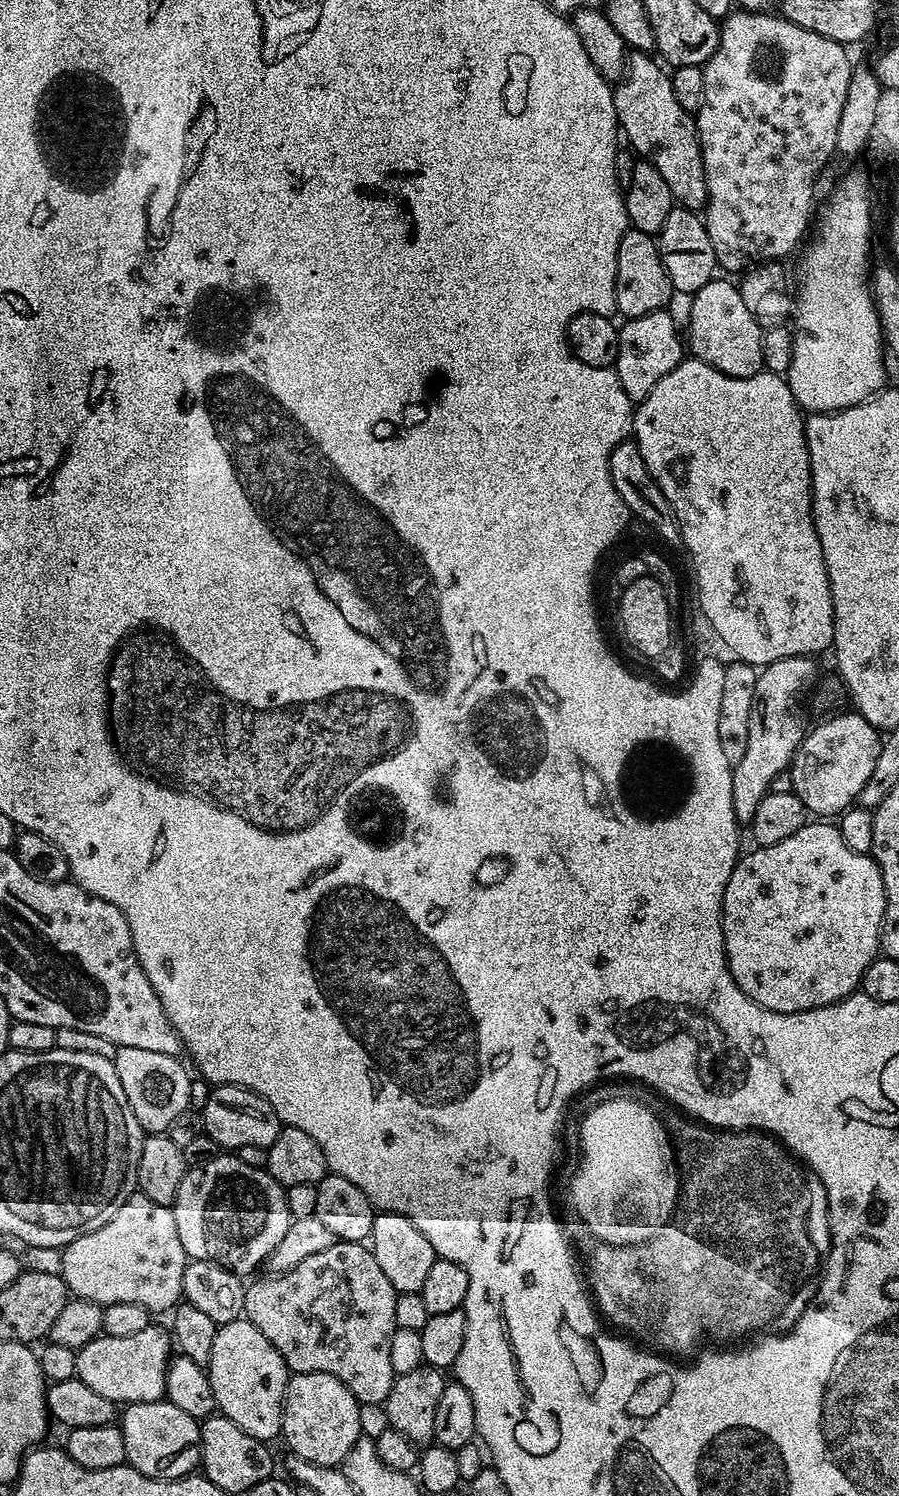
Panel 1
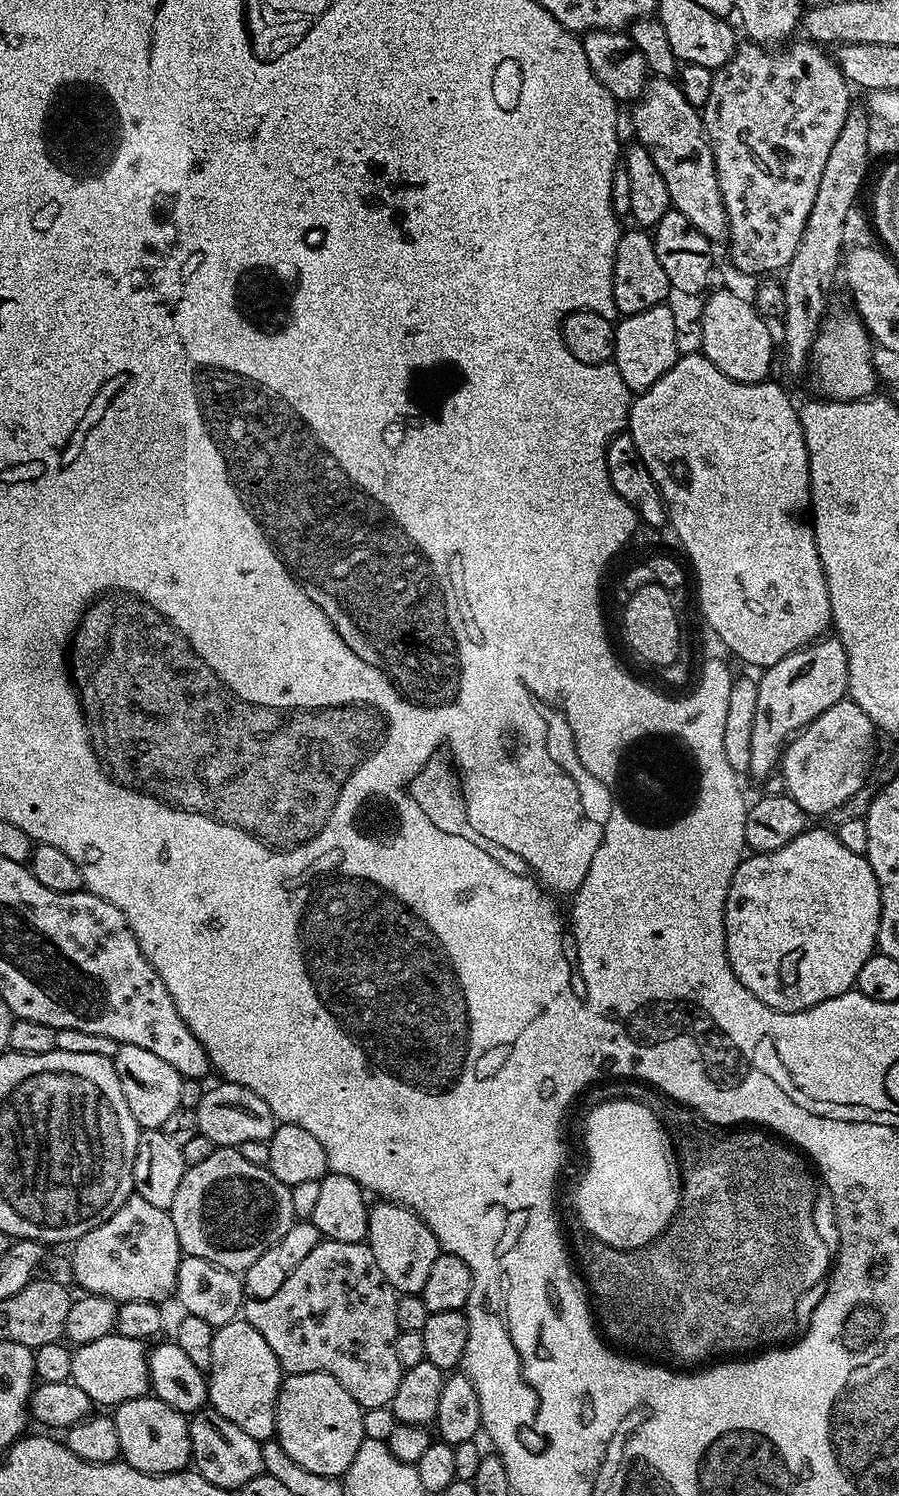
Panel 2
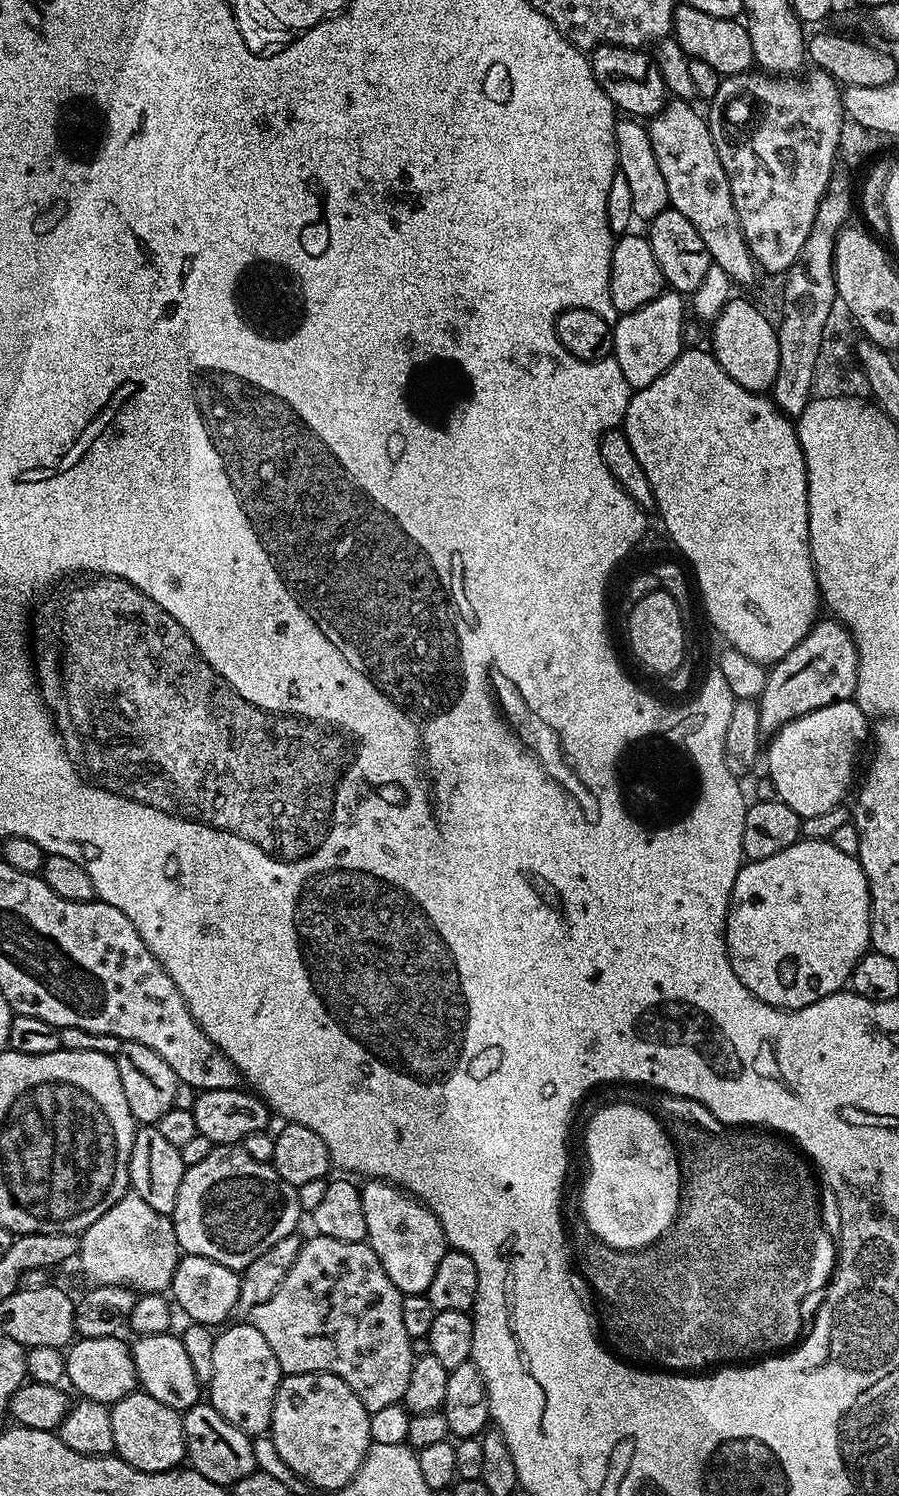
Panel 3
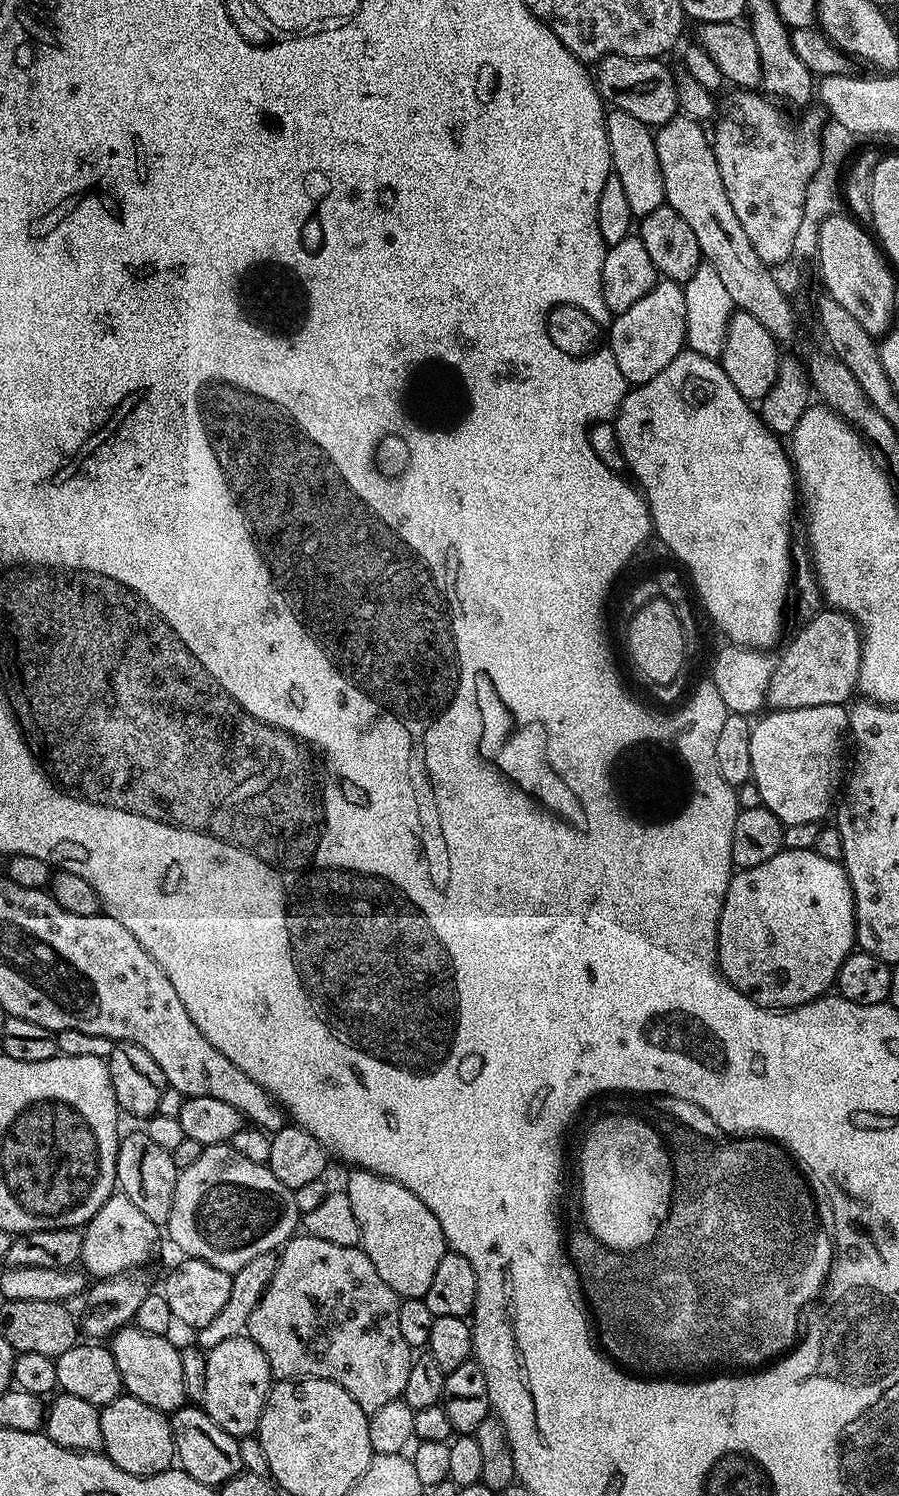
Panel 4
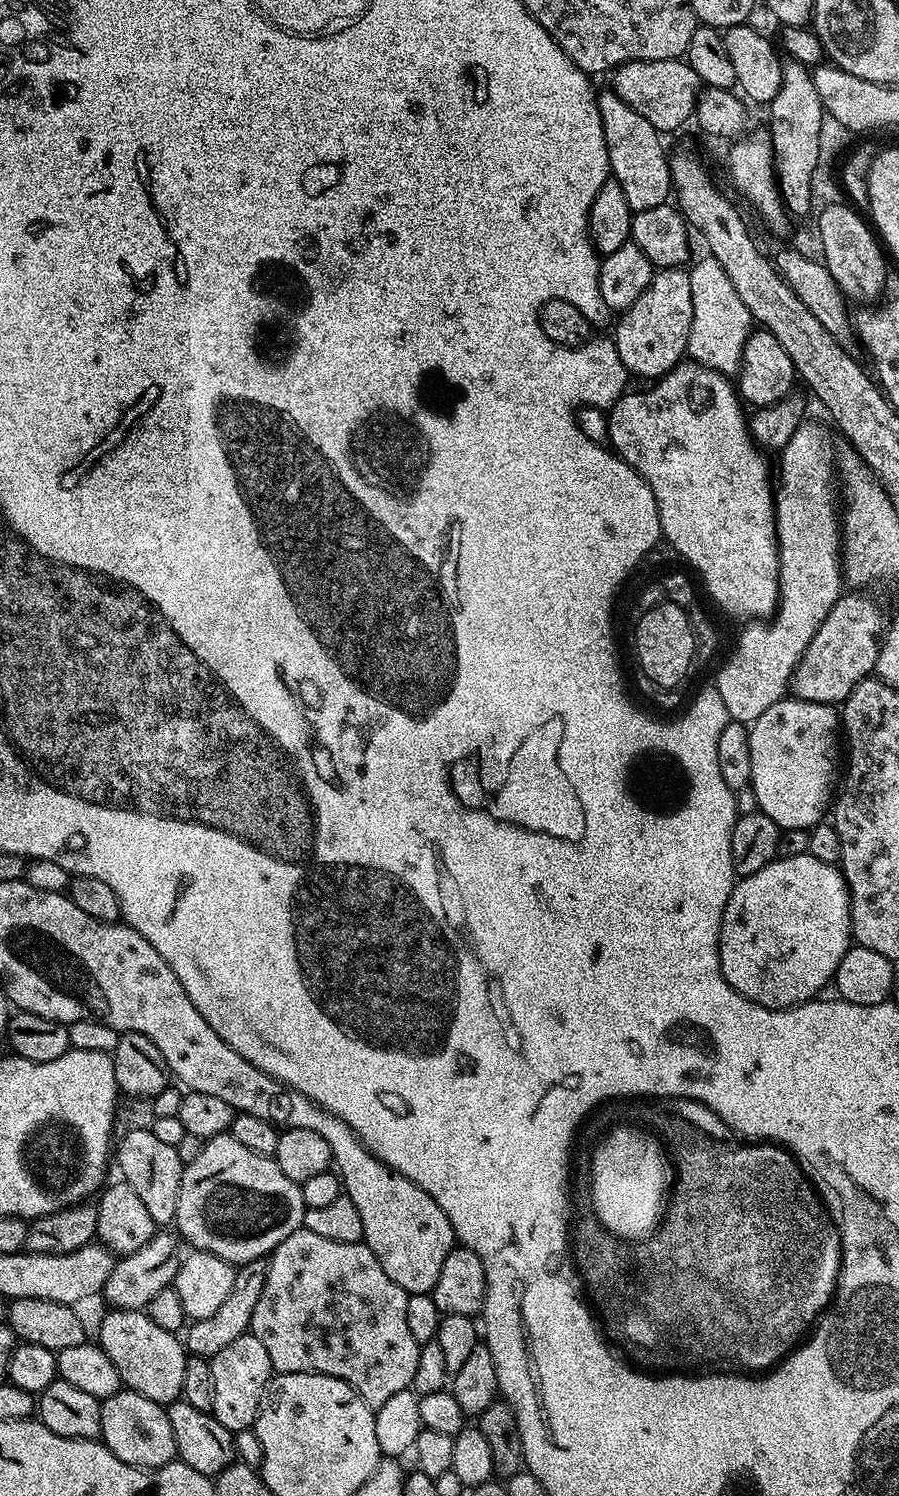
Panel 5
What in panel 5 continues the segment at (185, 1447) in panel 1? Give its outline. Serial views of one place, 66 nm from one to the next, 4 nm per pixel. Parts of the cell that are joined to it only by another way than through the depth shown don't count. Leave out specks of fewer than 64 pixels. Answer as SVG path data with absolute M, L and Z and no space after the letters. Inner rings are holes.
M121 1390L107 1396L100 1405L100 1436L102 1443L119 1460L136 1468L161 1468L177 1459L174 1430L165 1405L131 1390Z

